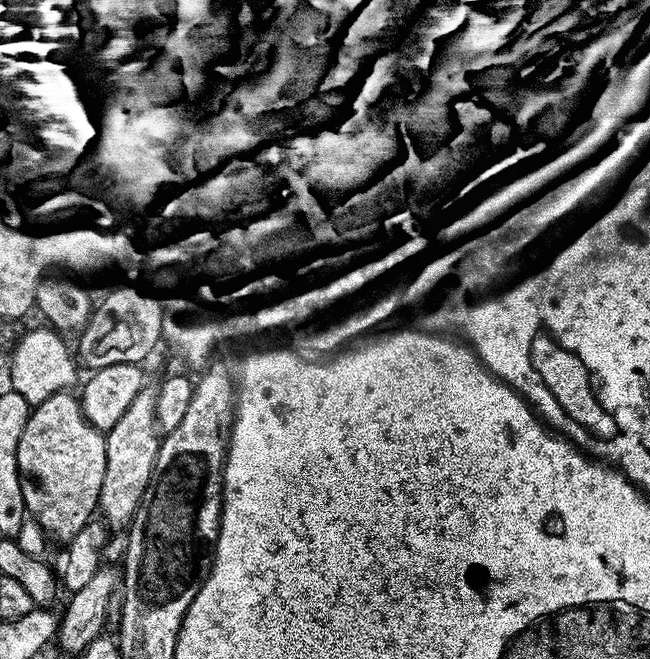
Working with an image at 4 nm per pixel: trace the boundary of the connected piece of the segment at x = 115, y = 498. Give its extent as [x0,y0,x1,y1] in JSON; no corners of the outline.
[98,386,162,529]

